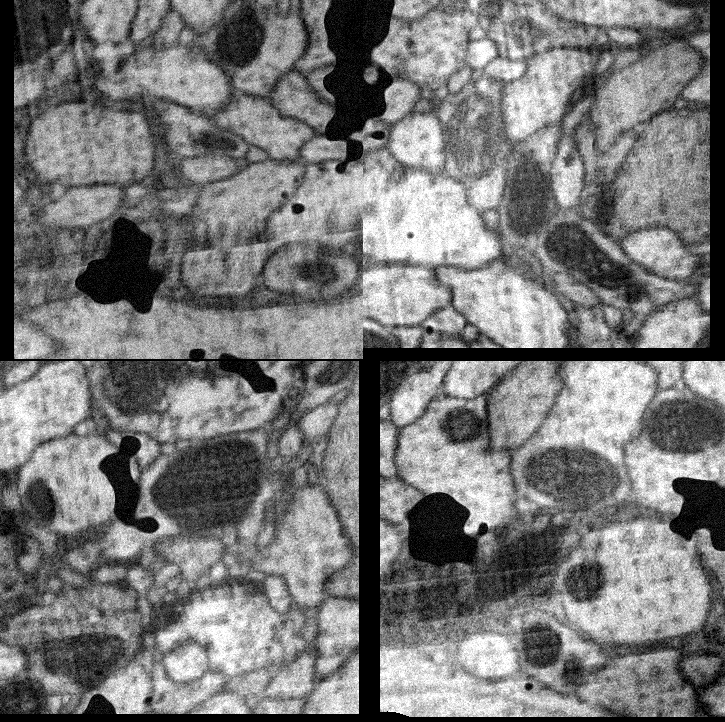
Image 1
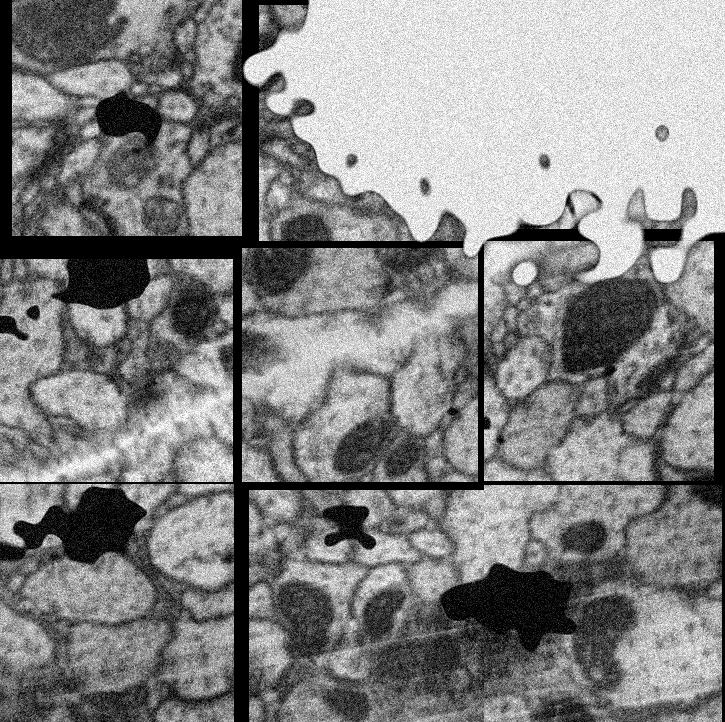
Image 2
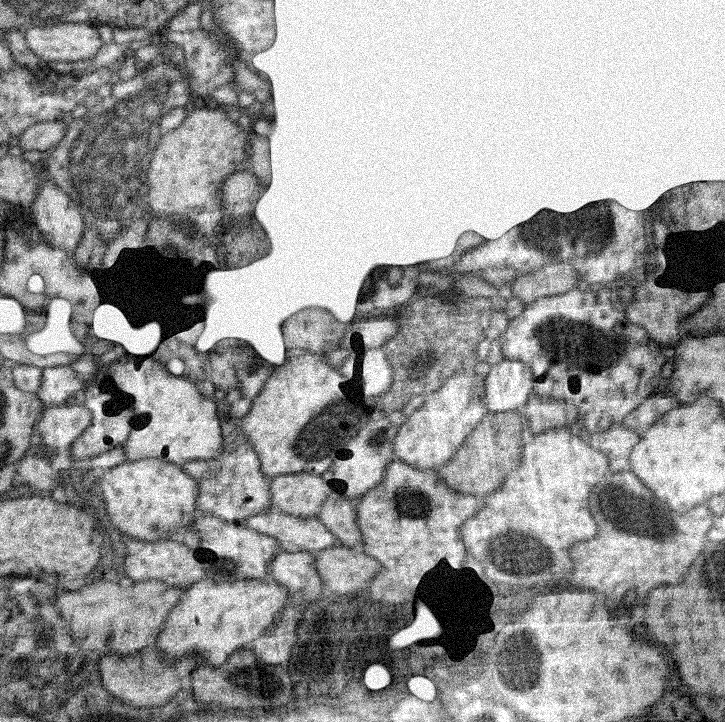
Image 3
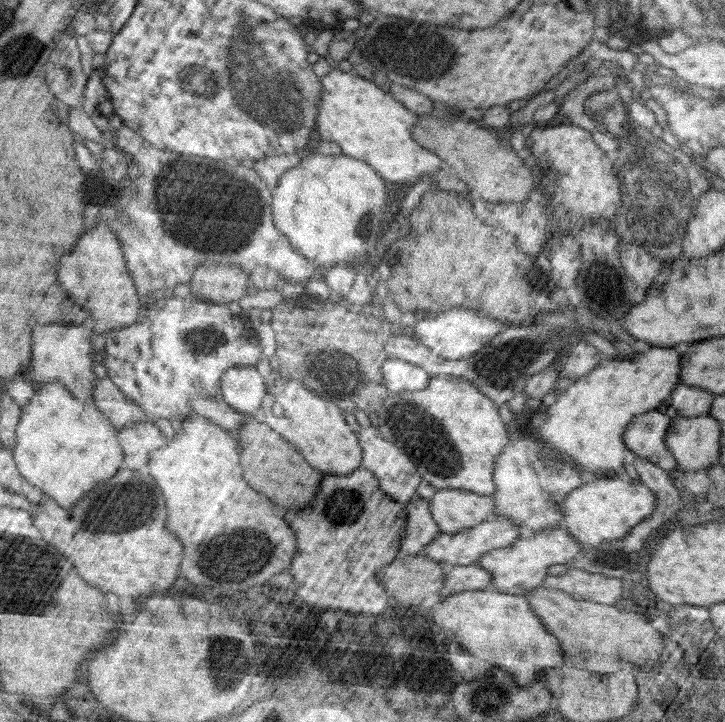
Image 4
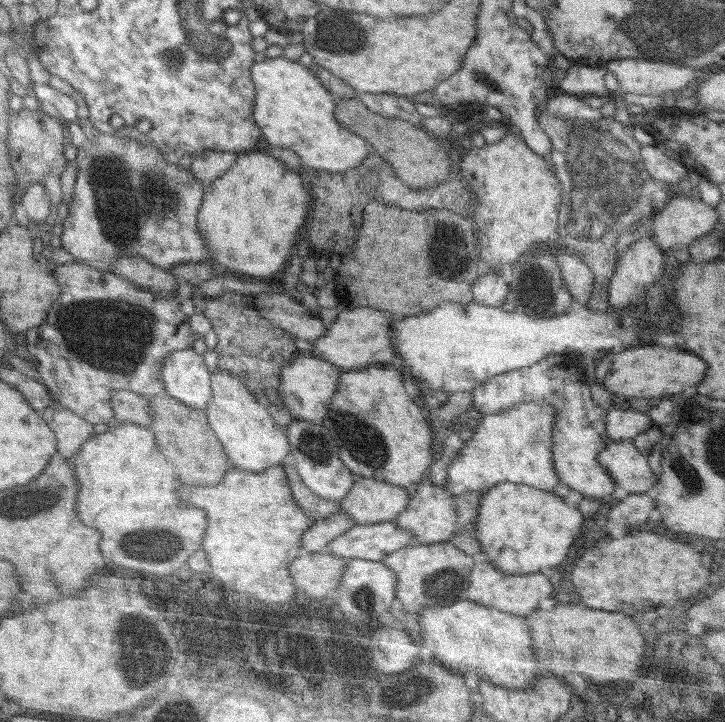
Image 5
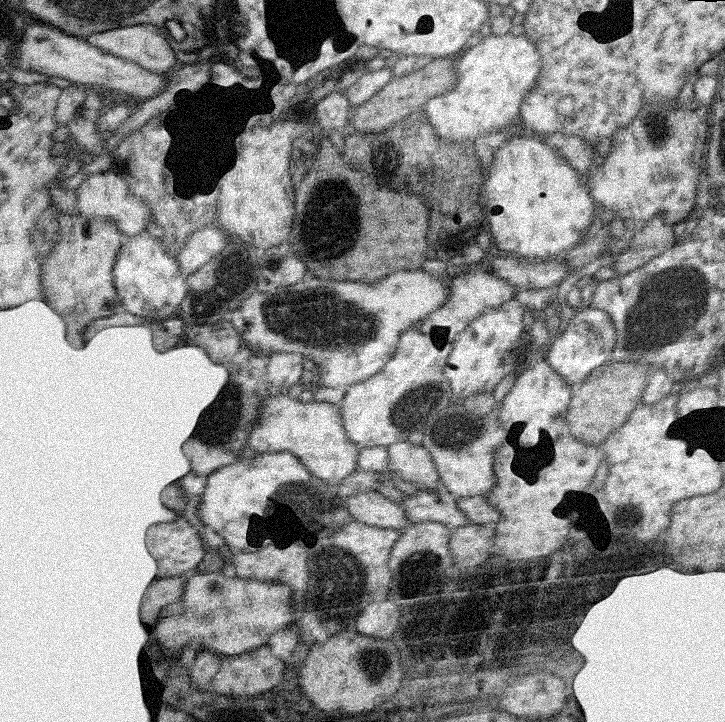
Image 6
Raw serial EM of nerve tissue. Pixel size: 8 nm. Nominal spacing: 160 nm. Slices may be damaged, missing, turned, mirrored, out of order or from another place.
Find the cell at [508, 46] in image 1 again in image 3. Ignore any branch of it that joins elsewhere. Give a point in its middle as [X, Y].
[101, 164]

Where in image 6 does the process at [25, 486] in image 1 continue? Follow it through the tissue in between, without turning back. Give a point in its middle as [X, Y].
[535, 206]

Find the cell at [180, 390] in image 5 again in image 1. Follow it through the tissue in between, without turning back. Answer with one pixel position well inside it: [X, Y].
[187, 662]

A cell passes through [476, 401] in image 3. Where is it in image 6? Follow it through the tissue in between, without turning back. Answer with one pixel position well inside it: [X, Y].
[533, 413]

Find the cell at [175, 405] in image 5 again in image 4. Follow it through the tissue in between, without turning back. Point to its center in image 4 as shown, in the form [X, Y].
[275, 467]

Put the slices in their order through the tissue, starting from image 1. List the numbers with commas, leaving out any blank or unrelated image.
1, 4, 3, 5, 2, 6

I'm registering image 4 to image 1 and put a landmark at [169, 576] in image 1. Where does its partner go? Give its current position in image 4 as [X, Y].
[254, 291]

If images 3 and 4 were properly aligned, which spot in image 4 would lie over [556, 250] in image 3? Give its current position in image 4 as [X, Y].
[202, 257]

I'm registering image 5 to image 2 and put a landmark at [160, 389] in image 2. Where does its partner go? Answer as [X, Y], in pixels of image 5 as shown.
[565, 372]

